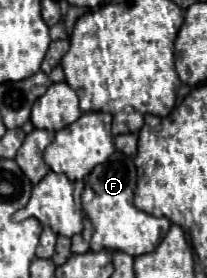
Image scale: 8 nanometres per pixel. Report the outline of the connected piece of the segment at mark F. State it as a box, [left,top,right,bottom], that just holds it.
[82,152,172,256]

